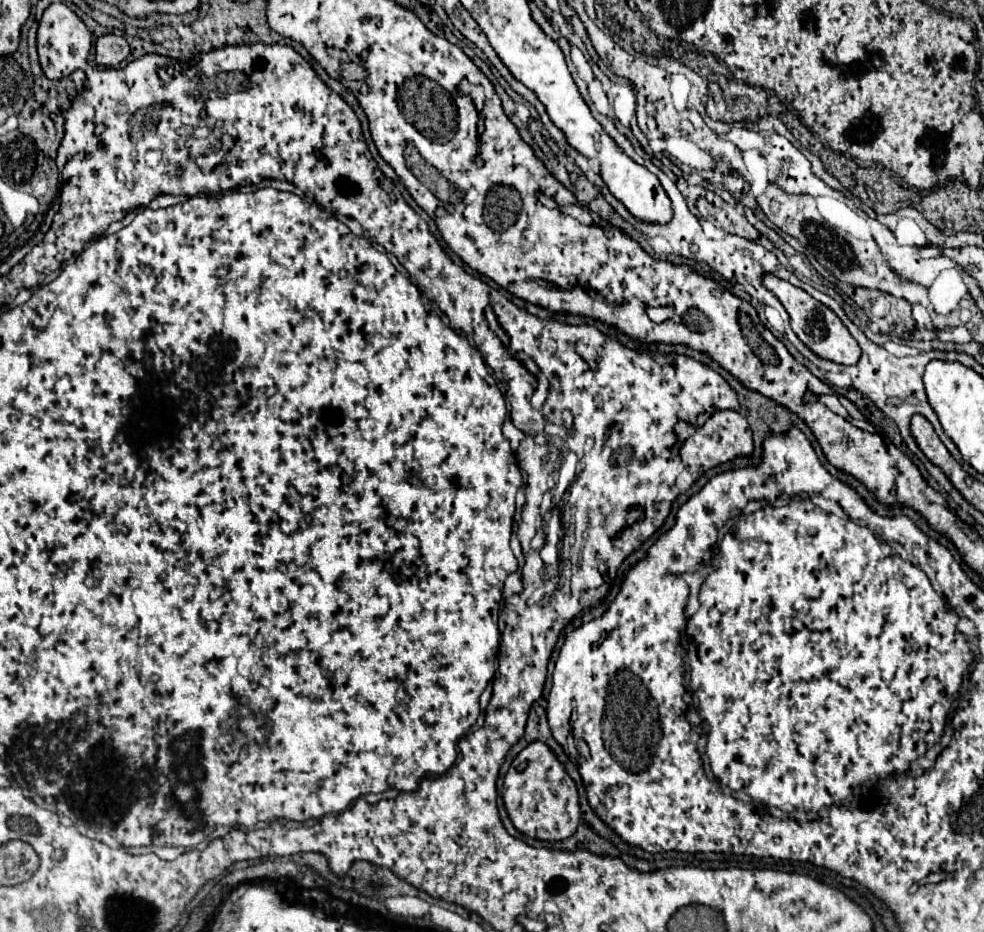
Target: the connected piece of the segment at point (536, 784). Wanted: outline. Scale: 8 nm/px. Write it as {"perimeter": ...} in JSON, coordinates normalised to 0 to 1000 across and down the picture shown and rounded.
{"perimeter":[[[549,795],[539,797],[520,817],[512,834],[512,864],[522,887],[539,900],[571,902],[577,900],[589,883],[587,849],[565,810]]]}

